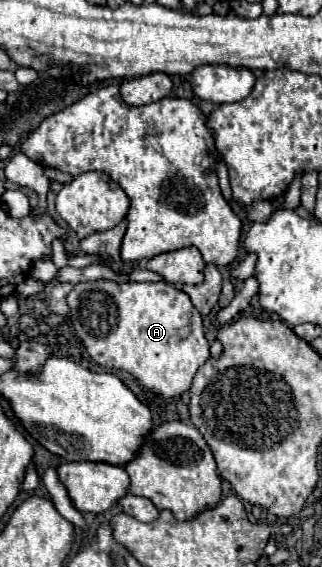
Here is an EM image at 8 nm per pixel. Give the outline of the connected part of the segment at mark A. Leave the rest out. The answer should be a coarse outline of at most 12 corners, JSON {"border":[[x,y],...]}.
{"border":[[78,283],[90,357],[182,401],[210,359],[202,315],[166,283]]}

